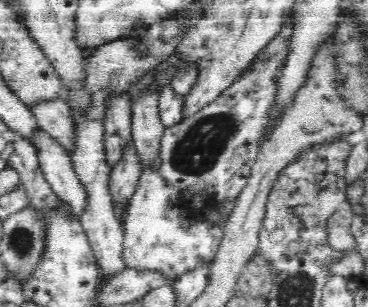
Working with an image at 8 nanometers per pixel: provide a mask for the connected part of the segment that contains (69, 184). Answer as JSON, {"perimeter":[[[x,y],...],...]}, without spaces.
{"perimeter":[[[40,126],[33,129],[29,139],[37,150],[39,168],[52,192],[72,205],[78,219],[85,207],[85,190],[76,176],[69,150]]]}

